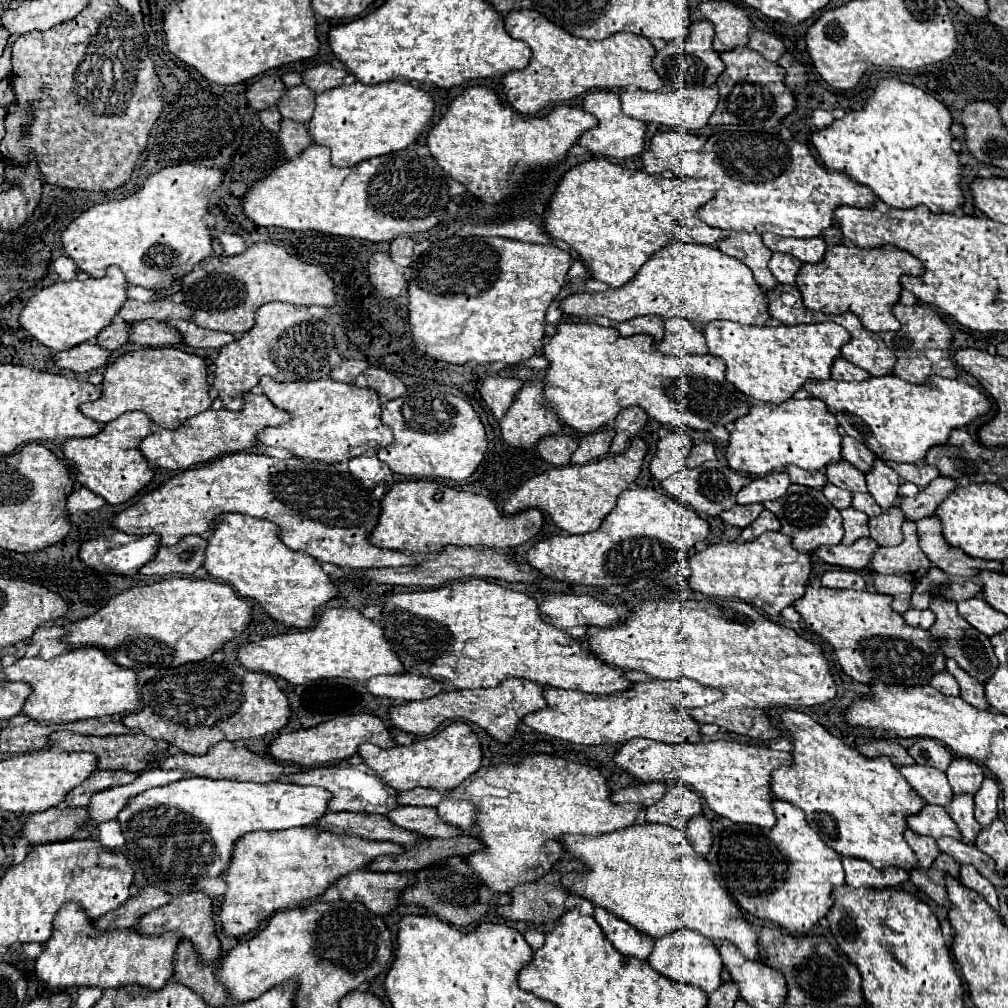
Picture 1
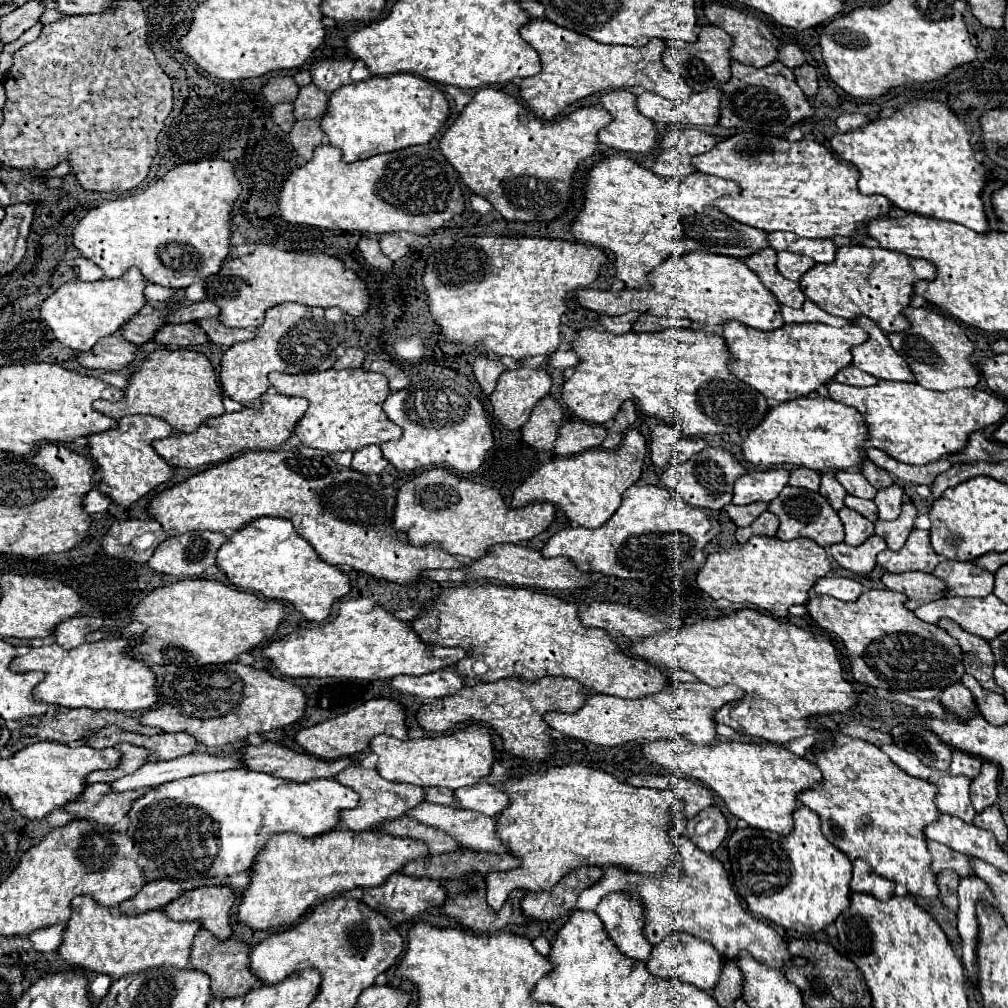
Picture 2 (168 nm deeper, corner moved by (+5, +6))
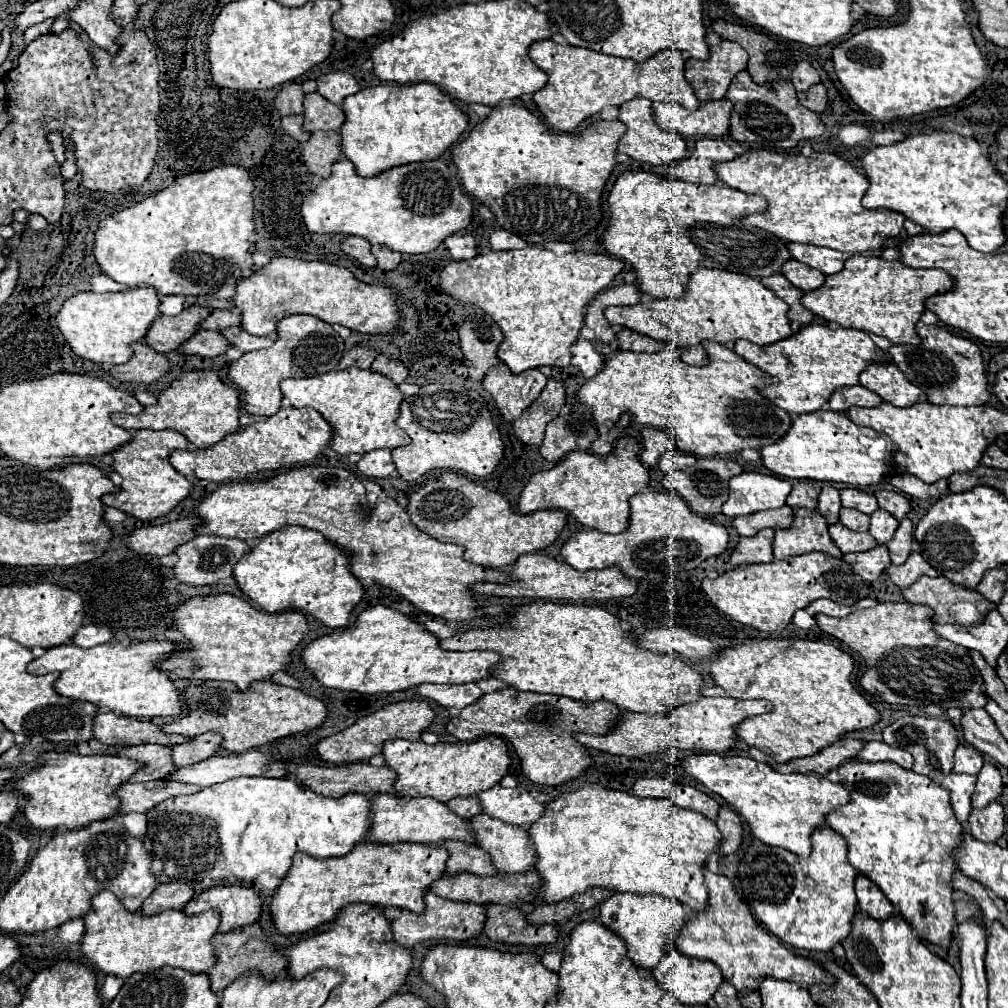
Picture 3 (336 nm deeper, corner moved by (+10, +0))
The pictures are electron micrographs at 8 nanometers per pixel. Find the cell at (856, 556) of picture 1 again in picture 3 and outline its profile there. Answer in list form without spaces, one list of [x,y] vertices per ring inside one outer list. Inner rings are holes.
[[[876,546],[872,550],[858,552],[858,554],[844,554],[842,560],[848,562],[852,570],[856,570],[856,574],[860,574],[860,578],[864,578],[866,582],[876,580],[890,564],[886,546]]]

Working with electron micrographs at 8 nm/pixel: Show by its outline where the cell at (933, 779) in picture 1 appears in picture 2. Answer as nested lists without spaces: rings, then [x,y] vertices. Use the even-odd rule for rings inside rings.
[[[885,744],[885,746],[881,746],[881,750],[899,766],[899,768],[903,768],[907,774],[911,774],[911,776],[917,776],[917,778],[929,778],[929,774],[933,772],[931,768],[927,768],[925,764],[921,764],[921,760],[915,756],[915,754],[911,754],[911,752],[907,752],[907,750],[903,750],[903,748],[899,748],[899,746],[895,746],[895,744]]]

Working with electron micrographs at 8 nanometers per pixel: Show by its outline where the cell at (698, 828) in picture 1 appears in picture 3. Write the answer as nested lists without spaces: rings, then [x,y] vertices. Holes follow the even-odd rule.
[[[720,808],[718,818],[716,818],[716,826],[722,834],[720,846],[718,846],[718,854],[726,856],[732,854],[740,842],[742,842],[742,822],[740,816],[736,812],[732,812],[730,808]]]

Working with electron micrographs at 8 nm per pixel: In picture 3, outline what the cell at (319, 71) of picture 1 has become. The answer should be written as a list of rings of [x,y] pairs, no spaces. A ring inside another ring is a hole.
[[[342,70],[318,76],[316,84],[318,84],[318,92],[334,104],[340,104],[346,96],[356,94],[360,90],[354,76],[350,72],[342,72]]]

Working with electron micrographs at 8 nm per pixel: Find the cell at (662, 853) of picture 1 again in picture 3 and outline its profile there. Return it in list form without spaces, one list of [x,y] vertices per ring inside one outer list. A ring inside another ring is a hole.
[[[704,868],[704,884],[708,890],[706,908],[702,912],[692,912],[690,918],[684,922],[680,934],[672,942],[678,952],[714,962],[722,970],[722,976],[728,978],[728,982],[732,982],[738,992],[758,990],[758,982],[764,976],[790,980],[802,988],[808,988],[818,982],[834,982],[832,974],[820,968],[814,960],[798,956],[796,952],[782,946],[776,936],[768,934],[768,930],[752,918],[748,906],[736,896],[726,876],[714,874]]]

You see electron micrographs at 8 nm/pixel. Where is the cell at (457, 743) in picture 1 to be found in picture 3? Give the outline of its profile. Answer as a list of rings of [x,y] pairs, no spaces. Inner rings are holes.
[[[482,736],[472,742],[438,742],[438,744],[424,744],[424,742],[408,742],[408,740],[388,740],[382,746],[382,754],[386,764],[396,770],[396,792],[402,796],[432,796],[438,802],[446,802],[456,796],[474,796],[482,790],[492,788],[500,782],[500,778],[508,772],[510,758],[506,742],[498,736]]]

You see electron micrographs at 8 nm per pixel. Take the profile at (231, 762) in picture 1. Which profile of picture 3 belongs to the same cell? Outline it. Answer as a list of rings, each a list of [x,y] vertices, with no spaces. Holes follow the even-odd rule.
[[[356,762],[356,764],[342,764],[342,766],[314,766],[314,764],[284,764],[288,766],[288,778],[304,784],[306,788],[324,794],[324,796],[344,796],[348,792],[394,792],[394,780],[396,772],[390,766],[370,766],[368,762]]]

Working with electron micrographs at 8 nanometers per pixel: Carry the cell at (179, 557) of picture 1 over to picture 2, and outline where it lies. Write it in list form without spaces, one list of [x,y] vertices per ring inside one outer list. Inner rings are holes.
[[[187,532],[165,540],[151,556],[151,568],[177,578],[197,578],[217,562],[217,550],[227,542],[221,532]]]

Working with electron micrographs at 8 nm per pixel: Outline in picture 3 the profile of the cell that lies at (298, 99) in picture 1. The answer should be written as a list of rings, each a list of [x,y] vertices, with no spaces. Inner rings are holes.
[[[318,92],[306,94],[304,98],[304,130],[340,130],[344,112],[340,106],[320,98]]]

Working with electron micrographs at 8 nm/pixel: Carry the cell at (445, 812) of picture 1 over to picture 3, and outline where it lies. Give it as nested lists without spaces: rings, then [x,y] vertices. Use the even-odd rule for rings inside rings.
[[[500,784],[480,792],[476,798],[484,814],[522,828],[528,828],[544,810],[544,804],[536,802],[526,790],[502,788]]]

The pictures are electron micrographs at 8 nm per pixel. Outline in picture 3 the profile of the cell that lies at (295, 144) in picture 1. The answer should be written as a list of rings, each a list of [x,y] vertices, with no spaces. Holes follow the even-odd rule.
[[[312,132],[310,142],[300,144],[300,154],[306,164],[306,168],[320,176],[326,178],[330,174],[332,162],[342,158],[340,150],[340,134],[338,132]]]

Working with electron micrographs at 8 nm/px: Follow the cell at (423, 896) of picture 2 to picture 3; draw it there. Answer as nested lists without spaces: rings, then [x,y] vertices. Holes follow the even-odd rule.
[[[434,892],[424,894],[424,904],[426,904],[426,908],[420,914],[416,914],[412,910],[400,910],[398,918],[390,920],[394,940],[400,946],[410,948],[422,940],[468,940],[468,938],[474,938],[482,932],[484,908],[480,904],[446,900],[446,898],[436,896]]]

